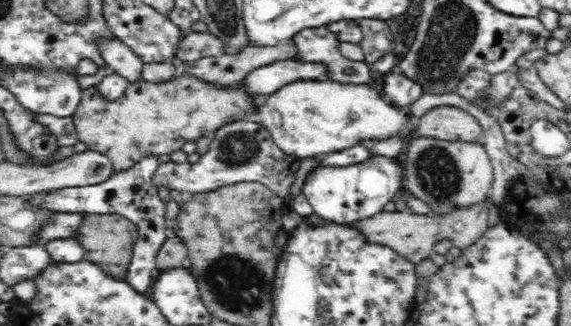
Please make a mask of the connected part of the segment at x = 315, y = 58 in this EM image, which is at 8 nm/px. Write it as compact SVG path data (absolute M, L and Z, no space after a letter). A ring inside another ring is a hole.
M328 28L318 29L304 29L296 33L293 38L293 47L295 48L294 54L290 56L292 61L302 63L322 63L324 72L322 78L328 81L334 81L343 85L368 85L370 84L370 68L365 61L349 60L346 56L342 55L340 51L340 39ZM351 67L357 72L354 75L347 75L343 69Z

